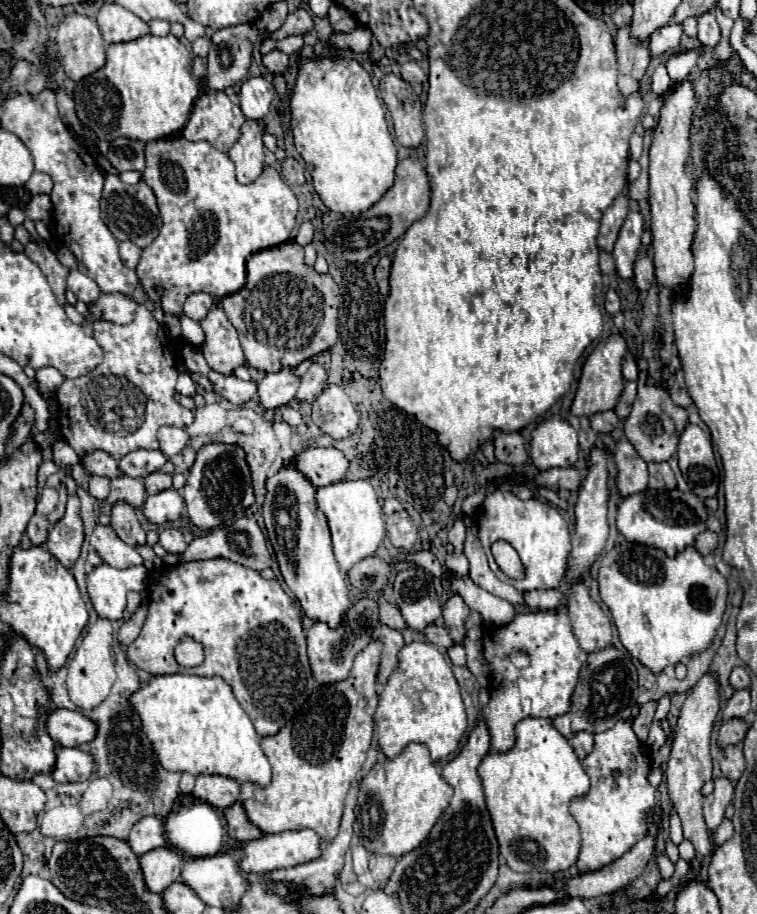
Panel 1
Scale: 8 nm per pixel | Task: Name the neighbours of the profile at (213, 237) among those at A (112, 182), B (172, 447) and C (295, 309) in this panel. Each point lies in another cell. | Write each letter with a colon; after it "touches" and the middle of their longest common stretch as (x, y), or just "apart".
A: touches (158, 210)
B: apart
C: touches (245, 266)

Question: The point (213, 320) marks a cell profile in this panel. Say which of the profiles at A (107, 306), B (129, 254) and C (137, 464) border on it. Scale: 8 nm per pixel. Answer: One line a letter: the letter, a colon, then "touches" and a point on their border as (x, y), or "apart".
A: apart
B: apart
C: apart

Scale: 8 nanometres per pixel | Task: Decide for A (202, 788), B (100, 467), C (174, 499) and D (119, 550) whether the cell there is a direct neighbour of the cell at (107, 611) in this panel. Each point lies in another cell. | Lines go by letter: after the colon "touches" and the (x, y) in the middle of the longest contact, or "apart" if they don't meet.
A: apart
B: apart
C: apart
D: touches (121, 568)

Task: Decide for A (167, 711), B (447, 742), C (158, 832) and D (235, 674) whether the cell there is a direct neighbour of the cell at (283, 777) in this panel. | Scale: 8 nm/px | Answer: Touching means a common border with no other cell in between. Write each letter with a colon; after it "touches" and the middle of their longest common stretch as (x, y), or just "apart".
A: touches (269, 765)
B: touches (373, 712)
C: apart
D: touches (293, 716)

